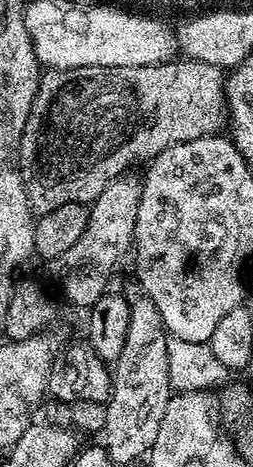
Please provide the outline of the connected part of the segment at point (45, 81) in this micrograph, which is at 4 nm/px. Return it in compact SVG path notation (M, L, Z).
M187 57L153 67L45 70L20 142L20 172L32 214L39 217L53 213L67 203L90 205L110 181L131 172L135 163L151 161L167 147L217 134L226 123L225 82L221 68Z

